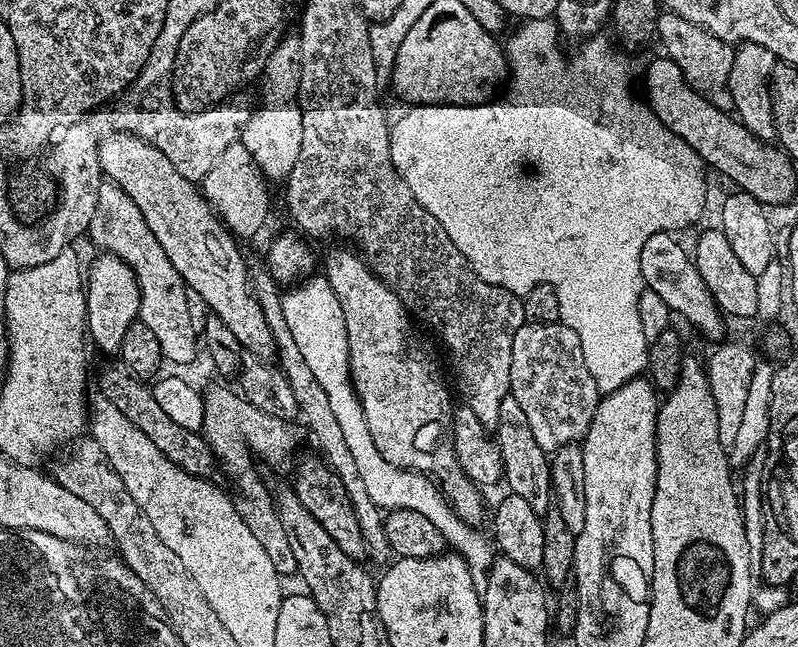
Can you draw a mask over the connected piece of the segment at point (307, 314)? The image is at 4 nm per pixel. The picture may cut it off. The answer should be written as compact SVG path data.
M304 286L293 287L289 291L293 292L284 300L284 324L288 327L289 334L292 335L289 336L290 342L301 350L303 357L306 358L307 365L310 366L311 373L318 378L318 382L322 384L326 390L327 397L330 398L331 409L334 410L338 423L342 426L342 434L346 437L346 446L350 450L350 454L354 454L354 462L357 464L358 474L366 486L366 494L370 494L370 498L381 510L391 510L393 508L415 510L417 514L423 514L424 517L430 518L430 522L434 522L434 526L438 526L438 530L444 536L445 545L455 555L460 556L468 563L470 578L474 582L474 586L481 594L484 593L486 582L488 581L488 571L492 569L492 561L494 559L494 548L490 543L489 537L487 535L484 537L479 532L481 530L479 527L467 524L467 522L456 515L452 505L448 503L443 491L438 487L437 481L436 484L432 481L435 479L429 478L423 472L396 468L390 462L386 462L386 458L382 458L382 454L378 454L378 450L374 446L374 438L370 438L370 430L366 426L366 414L362 414L360 399L356 397L352 378L346 367L346 341L344 339L342 306L338 306L338 298L332 288L327 286L321 286L321 288L300 287Z

